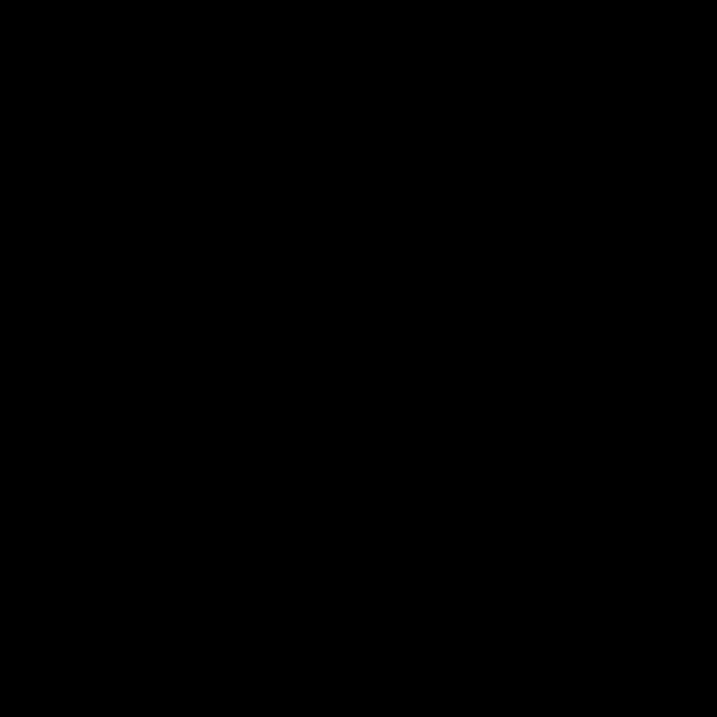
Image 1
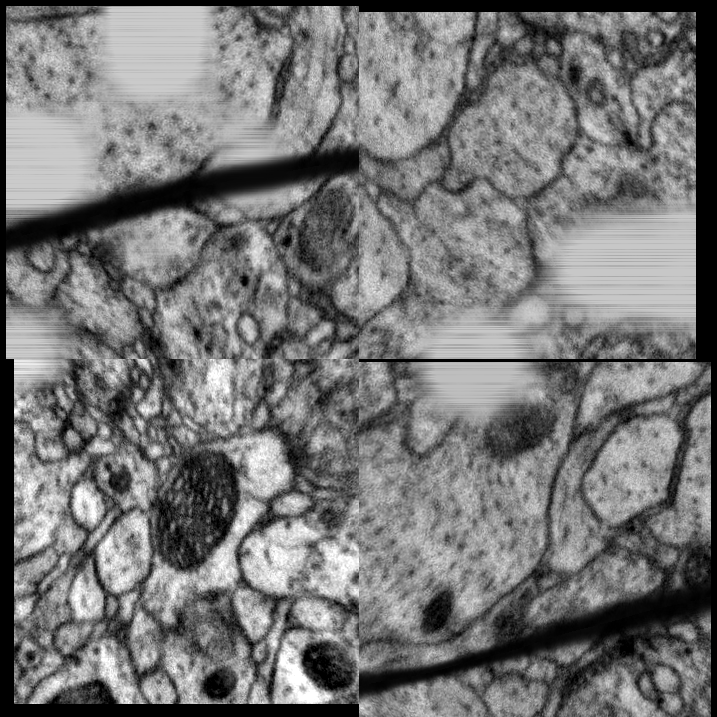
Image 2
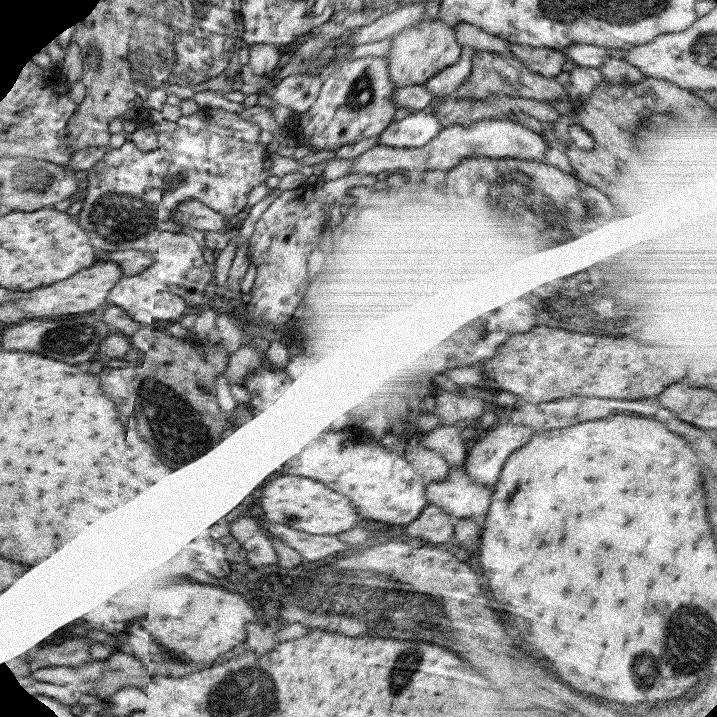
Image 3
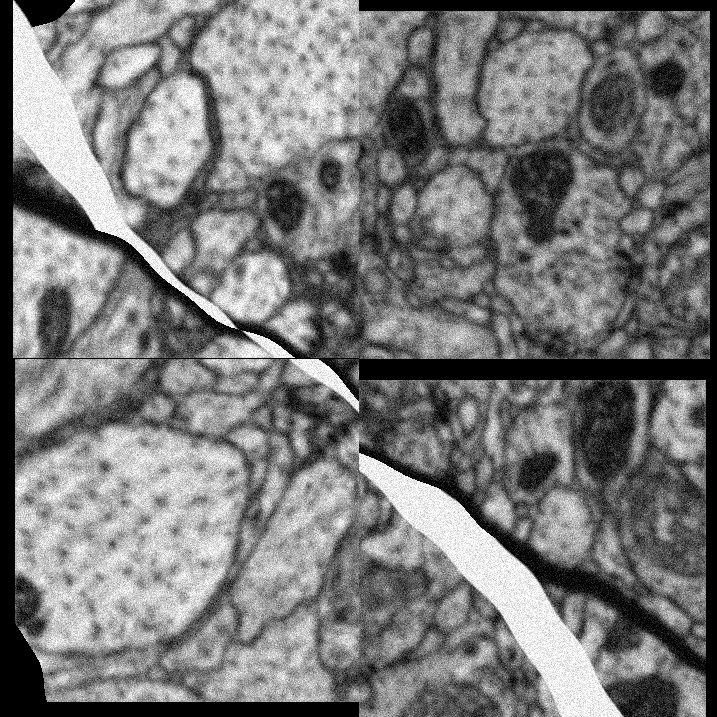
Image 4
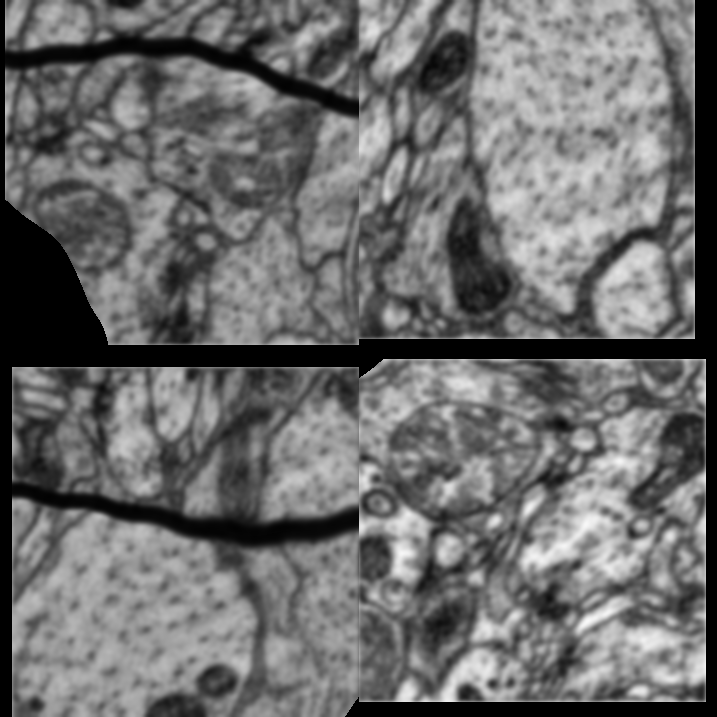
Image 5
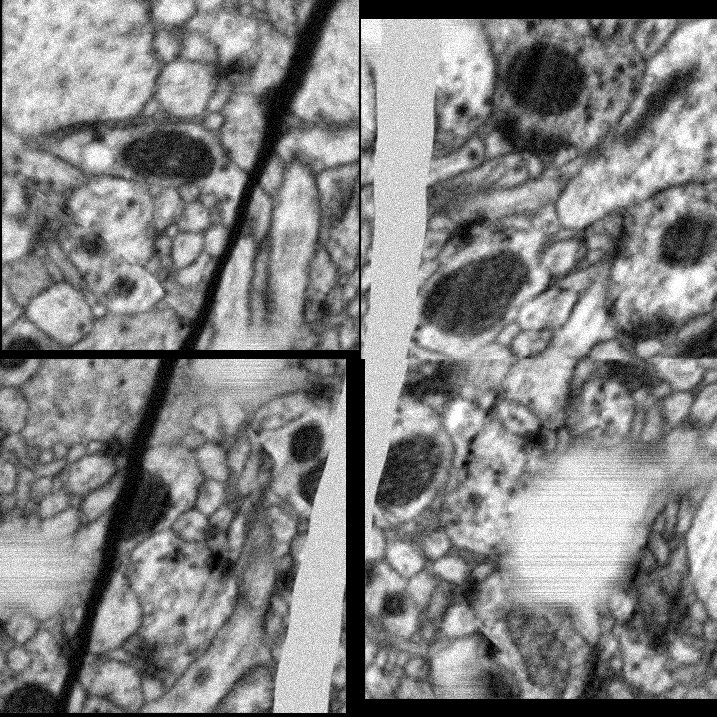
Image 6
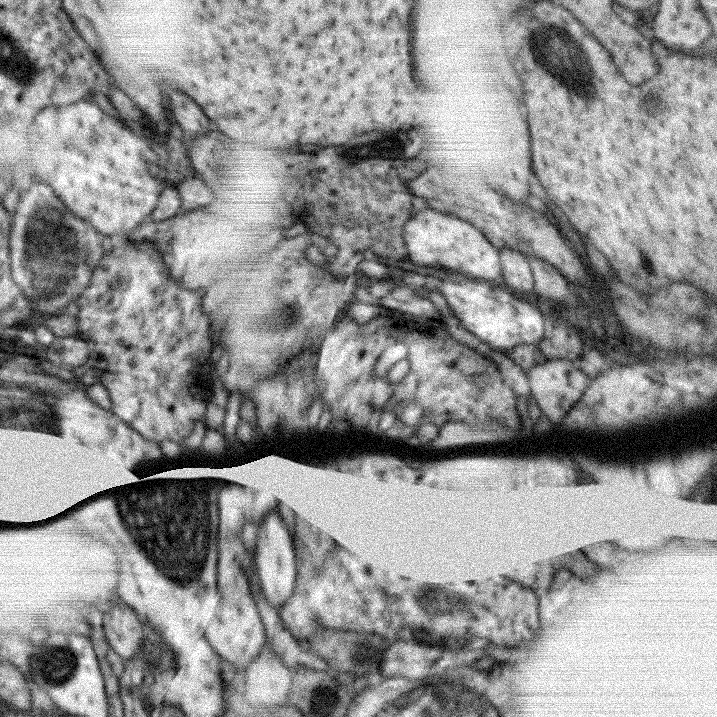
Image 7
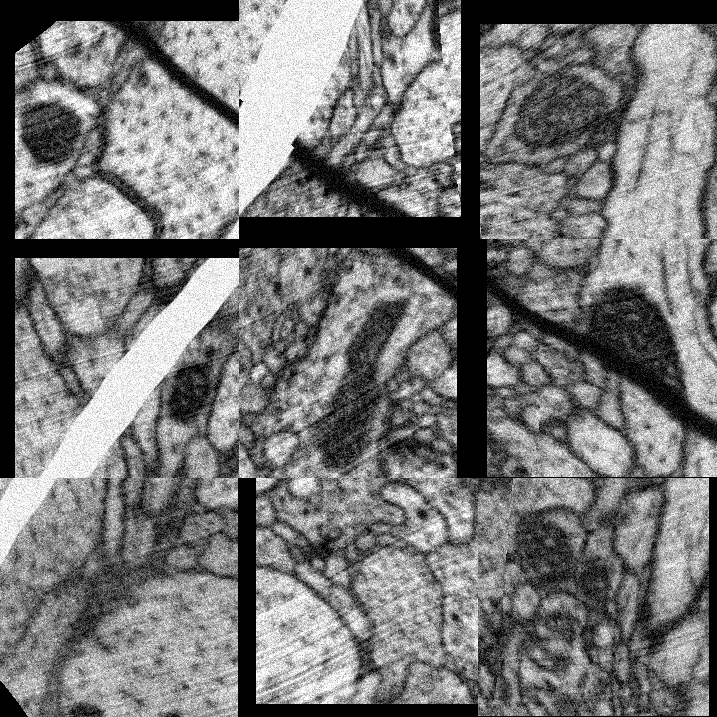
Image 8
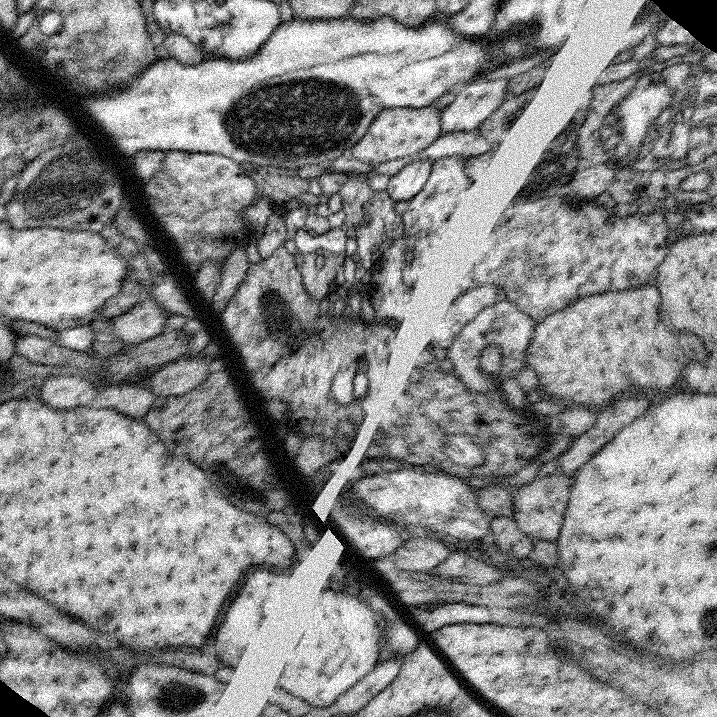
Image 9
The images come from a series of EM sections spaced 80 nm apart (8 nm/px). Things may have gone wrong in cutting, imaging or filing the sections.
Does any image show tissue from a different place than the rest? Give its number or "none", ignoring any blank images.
6

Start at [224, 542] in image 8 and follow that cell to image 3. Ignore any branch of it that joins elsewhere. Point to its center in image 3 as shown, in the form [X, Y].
[463, 498]

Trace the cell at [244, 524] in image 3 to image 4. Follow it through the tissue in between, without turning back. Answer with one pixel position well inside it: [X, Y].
[222, 233]

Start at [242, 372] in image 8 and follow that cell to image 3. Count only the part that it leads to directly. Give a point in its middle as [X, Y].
[311, 506]

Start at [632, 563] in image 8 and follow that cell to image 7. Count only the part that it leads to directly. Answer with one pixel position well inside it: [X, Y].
[266, 680]

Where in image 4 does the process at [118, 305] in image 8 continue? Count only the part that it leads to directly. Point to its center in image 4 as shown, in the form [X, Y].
[170, 143]

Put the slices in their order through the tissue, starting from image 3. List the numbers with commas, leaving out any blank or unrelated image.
3, 5, 4, 2, 7, 9, 8

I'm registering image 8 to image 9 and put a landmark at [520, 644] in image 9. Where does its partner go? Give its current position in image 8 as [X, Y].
[81, 511]

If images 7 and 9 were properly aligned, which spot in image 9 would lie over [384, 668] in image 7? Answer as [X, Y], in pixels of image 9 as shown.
[565, 167]

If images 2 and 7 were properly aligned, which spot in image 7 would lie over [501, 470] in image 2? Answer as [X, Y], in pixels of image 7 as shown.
[564, 91]

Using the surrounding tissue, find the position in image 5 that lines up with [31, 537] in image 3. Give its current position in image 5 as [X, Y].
[648, 141]

